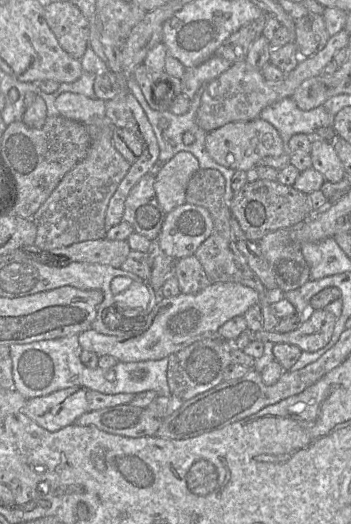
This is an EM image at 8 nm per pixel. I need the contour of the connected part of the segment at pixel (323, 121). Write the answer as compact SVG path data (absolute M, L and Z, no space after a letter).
M291 97L267 106L261 111L259 118L276 128L286 150L293 135L300 133L312 135L320 127L334 126L334 116L323 105L303 111Z

